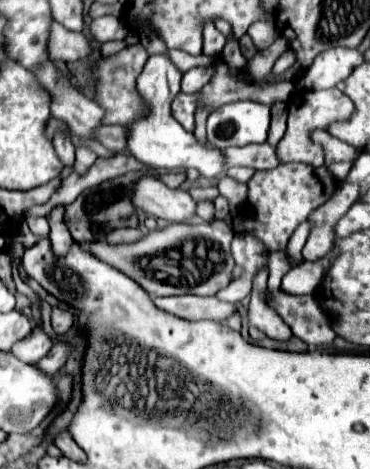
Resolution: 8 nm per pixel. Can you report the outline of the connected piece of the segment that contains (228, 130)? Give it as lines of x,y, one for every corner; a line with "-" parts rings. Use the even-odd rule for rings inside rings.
259,102
225,104
207,118
207,142
215,148
265,142
271,120
269,112
269,106

